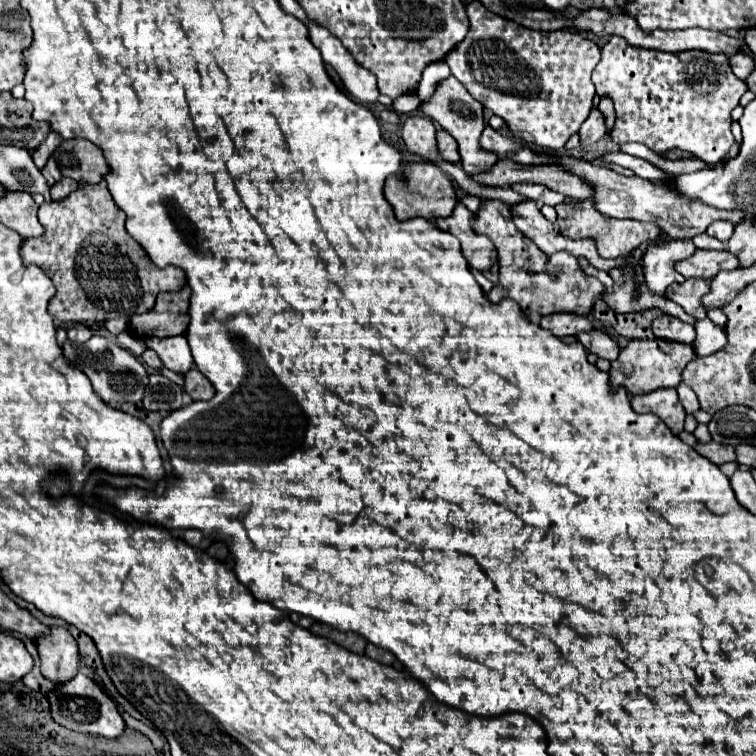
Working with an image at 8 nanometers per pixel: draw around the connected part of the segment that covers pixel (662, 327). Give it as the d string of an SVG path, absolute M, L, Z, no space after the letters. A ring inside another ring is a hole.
M662 314L660 318L656 318L652 322L652 330L654 330L654 336L660 340L672 340L672 342L682 342L682 344L692 344L696 336L694 326L684 324L678 318L668 316L668 314Z

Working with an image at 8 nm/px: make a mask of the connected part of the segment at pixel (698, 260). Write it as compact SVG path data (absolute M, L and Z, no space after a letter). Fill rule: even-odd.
M696 250L696 254L684 262L676 264L676 270L684 278L702 278L712 280L720 270L734 270L738 268L736 256L732 256L728 250Z

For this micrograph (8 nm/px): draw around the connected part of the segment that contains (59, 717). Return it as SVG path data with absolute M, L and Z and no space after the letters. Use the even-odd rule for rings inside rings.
M82 672L76 674L74 680L62 684L60 694L50 694L48 702L50 702L52 718L74 732L86 732L86 734L96 734L104 738L118 738L126 728L126 722L118 712L116 702L106 694L104 688L100 688L92 678L88 678Z

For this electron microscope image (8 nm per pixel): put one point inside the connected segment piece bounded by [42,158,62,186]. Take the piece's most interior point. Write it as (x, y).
(51, 173)

